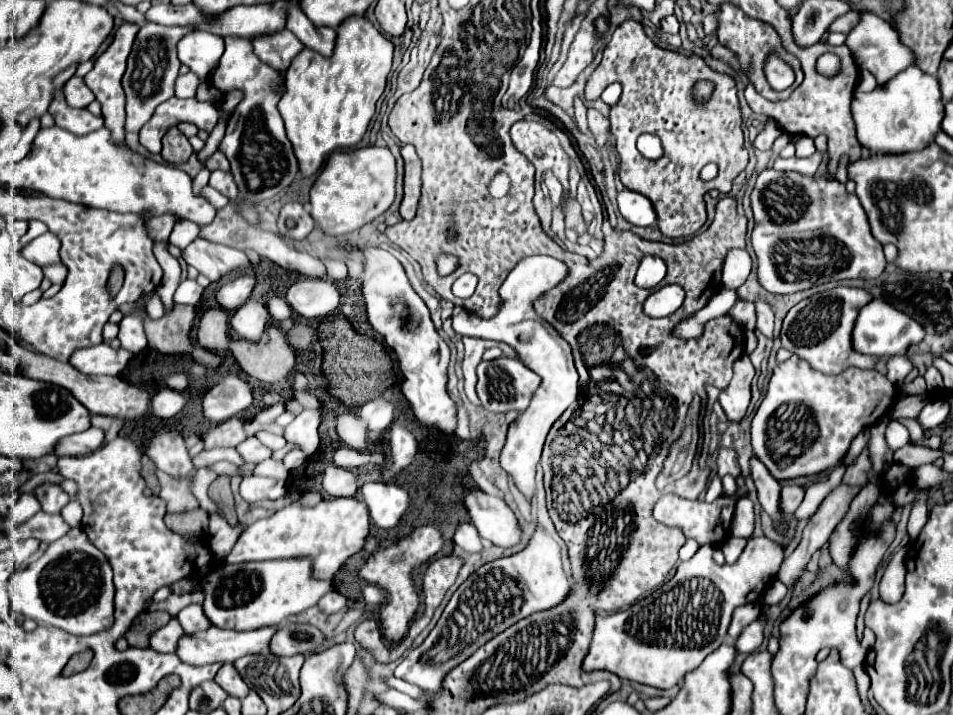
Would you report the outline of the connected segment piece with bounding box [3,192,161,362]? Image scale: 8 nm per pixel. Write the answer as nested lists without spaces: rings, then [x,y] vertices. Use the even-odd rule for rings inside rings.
[[[19,192],[7,194],[5,204],[7,204],[7,198],[11,198],[11,216],[15,220],[35,218],[35,220],[41,220],[43,224],[47,224],[47,228],[61,240],[61,262],[69,268],[63,288],[53,298],[39,298],[33,306],[21,306],[21,302],[15,302],[15,306],[9,306],[3,310],[3,320],[5,320],[7,330],[21,336],[39,354],[45,354],[59,362],[69,362],[71,354],[77,348],[87,348],[87,346],[95,346],[101,342],[103,324],[107,322],[111,312],[115,312],[115,308],[119,304],[139,300],[143,294],[147,294],[159,286],[161,266],[153,254],[153,240],[147,238],[147,232],[143,228],[143,222],[145,222],[143,216],[117,214],[117,212],[89,208],[89,206],[81,206],[81,204],[73,204],[73,202],[61,202],[61,200],[55,200],[49,196],[23,196]],[[115,266],[123,268],[125,282],[113,298],[113,296],[109,296],[107,280]]]

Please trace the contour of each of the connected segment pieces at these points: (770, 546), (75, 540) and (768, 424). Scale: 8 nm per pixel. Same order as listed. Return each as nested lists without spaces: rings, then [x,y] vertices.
[[[765,536],[749,538],[735,564],[719,566],[713,560],[713,546],[701,546],[691,560],[679,564],[675,576],[663,584],[663,588],[625,612],[597,616],[591,648],[583,662],[585,670],[609,670],[619,678],[639,684],[673,688],[689,670],[695,670],[707,654],[727,640],[733,610],[741,604],[761,600],[783,562],[781,548],[779,542]]]
[[[71,528],[63,538],[49,544],[39,560],[29,564],[25,570],[15,572],[9,580],[9,596],[13,608],[25,618],[57,626],[75,636],[103,632],[113,626],[113,572],[103,552],[87,538],[83,528]]]
[[[793,354],[789,360],[777,364],[773,368],[767,396],[753,416],[753,422],[751,422],[753,454],[767,466],[771,476],[777,480],[825,472],[839,464],[839,460],[849,450],[853,438],[865,426],[873,424],[877,418],[881,418],[885,412],[889,412],[893,392],[895,392],[895,386],[877,370],[847,368],[841,374],[827,376],[823,372],[813,370],[809,366],[809,362],[805,362],[803,358]]]

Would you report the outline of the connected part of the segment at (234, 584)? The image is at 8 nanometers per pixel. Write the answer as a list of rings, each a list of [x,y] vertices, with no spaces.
[[[311,558],[227,564],[201,578],[201,588],[205,592],[205,616],[213,622],[213,626],[229,630],[253,630],[283,624],[289,616],[315,606],[323,594],[334,589],[332,581],[317,580],[313,576]]]

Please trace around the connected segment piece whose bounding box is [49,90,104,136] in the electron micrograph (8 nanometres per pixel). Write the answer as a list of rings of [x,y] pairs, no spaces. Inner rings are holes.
[[[57,90],[57,94],[53,92],[53,100],[49,104],[49,114],[53,116],[53,120],[59,128],[63,128],[75,136],[87,136],[89,132],[95,132],[104,126],[104,118],[91,114],[87,108],[69,108],[65,104],[63,90]]]

